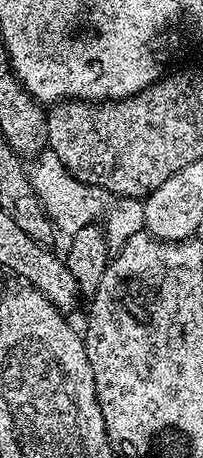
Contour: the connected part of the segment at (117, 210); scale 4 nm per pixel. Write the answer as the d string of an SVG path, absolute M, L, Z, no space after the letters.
M51 148L23 163L25 174L41 201L45 213L52 219L54 226L66 235L79 232L83 227L99 223L110 246L118 246L131 236L144 232L146 211L140 198L119 197L98 185L87 184L70 170Z

